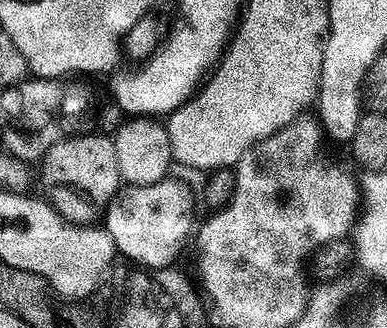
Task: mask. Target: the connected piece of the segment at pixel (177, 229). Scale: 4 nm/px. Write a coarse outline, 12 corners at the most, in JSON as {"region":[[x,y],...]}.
{"region":[[165,178],[121,187],[102,216],[117,253],[175,265],[192,192]]}

